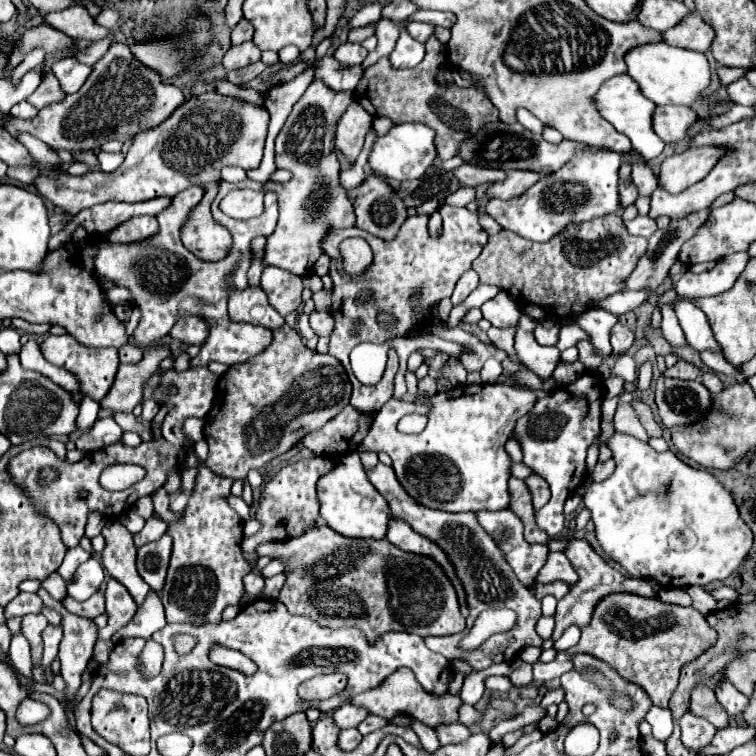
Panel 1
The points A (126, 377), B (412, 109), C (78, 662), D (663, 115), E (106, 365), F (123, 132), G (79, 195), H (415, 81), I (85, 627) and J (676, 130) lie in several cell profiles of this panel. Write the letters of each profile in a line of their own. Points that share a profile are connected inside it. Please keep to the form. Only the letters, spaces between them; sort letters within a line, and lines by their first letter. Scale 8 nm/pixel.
A
B H
C I
D J
E
F
G

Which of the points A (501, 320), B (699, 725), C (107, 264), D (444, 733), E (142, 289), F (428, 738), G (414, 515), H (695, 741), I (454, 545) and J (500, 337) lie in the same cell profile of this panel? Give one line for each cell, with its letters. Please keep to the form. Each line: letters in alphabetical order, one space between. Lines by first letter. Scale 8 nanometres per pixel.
A
B H
C E
D
F
G I
J

